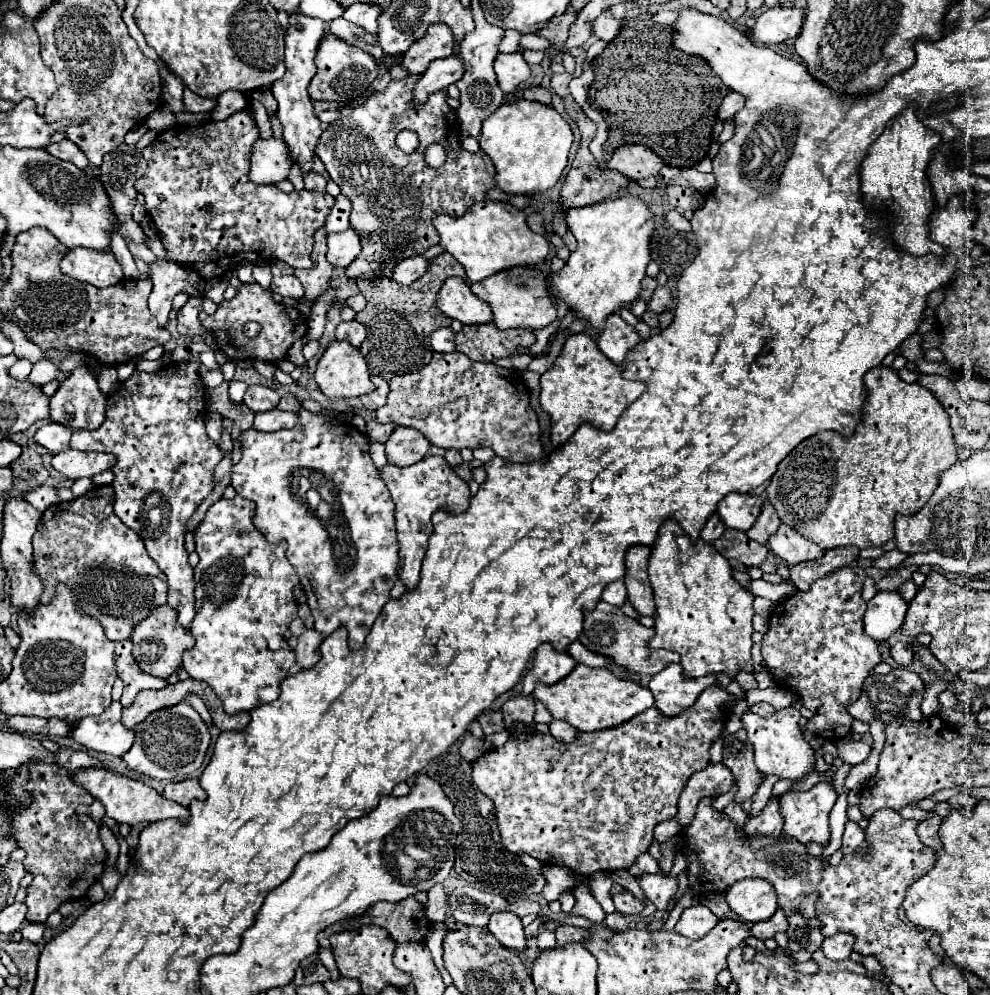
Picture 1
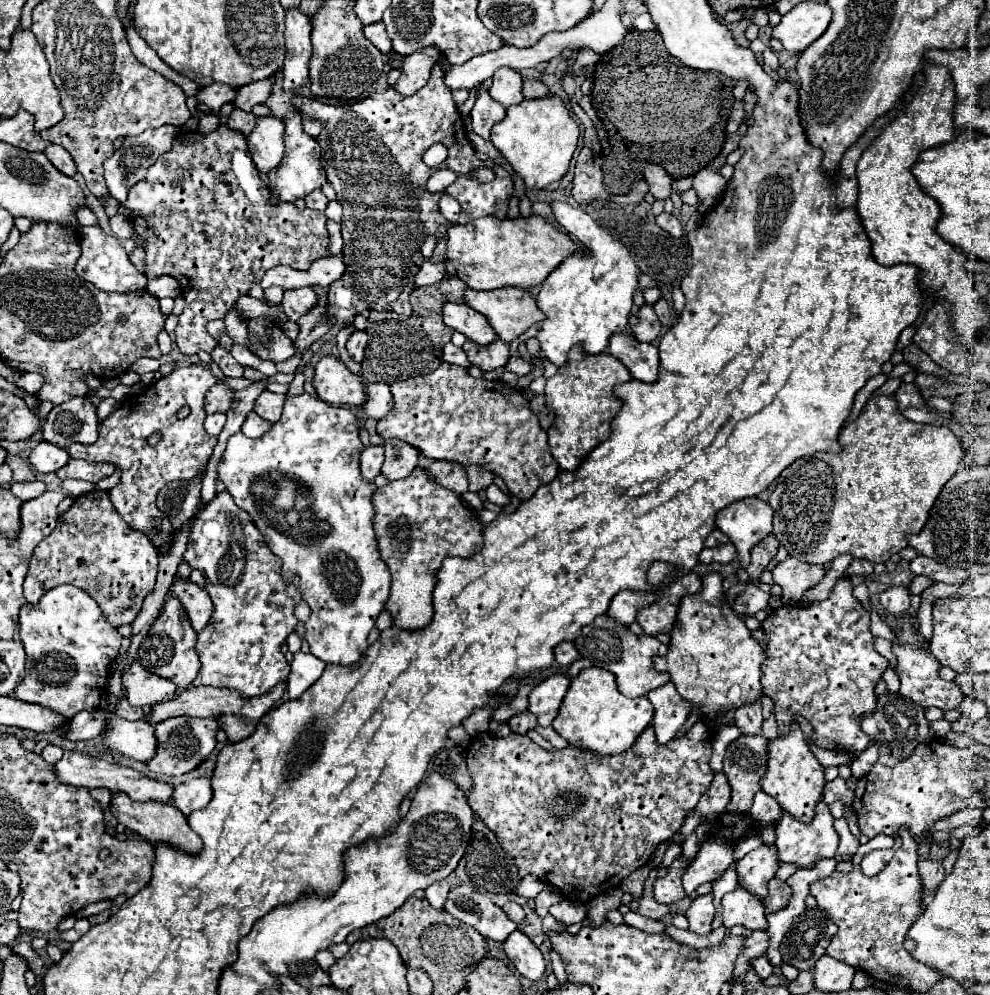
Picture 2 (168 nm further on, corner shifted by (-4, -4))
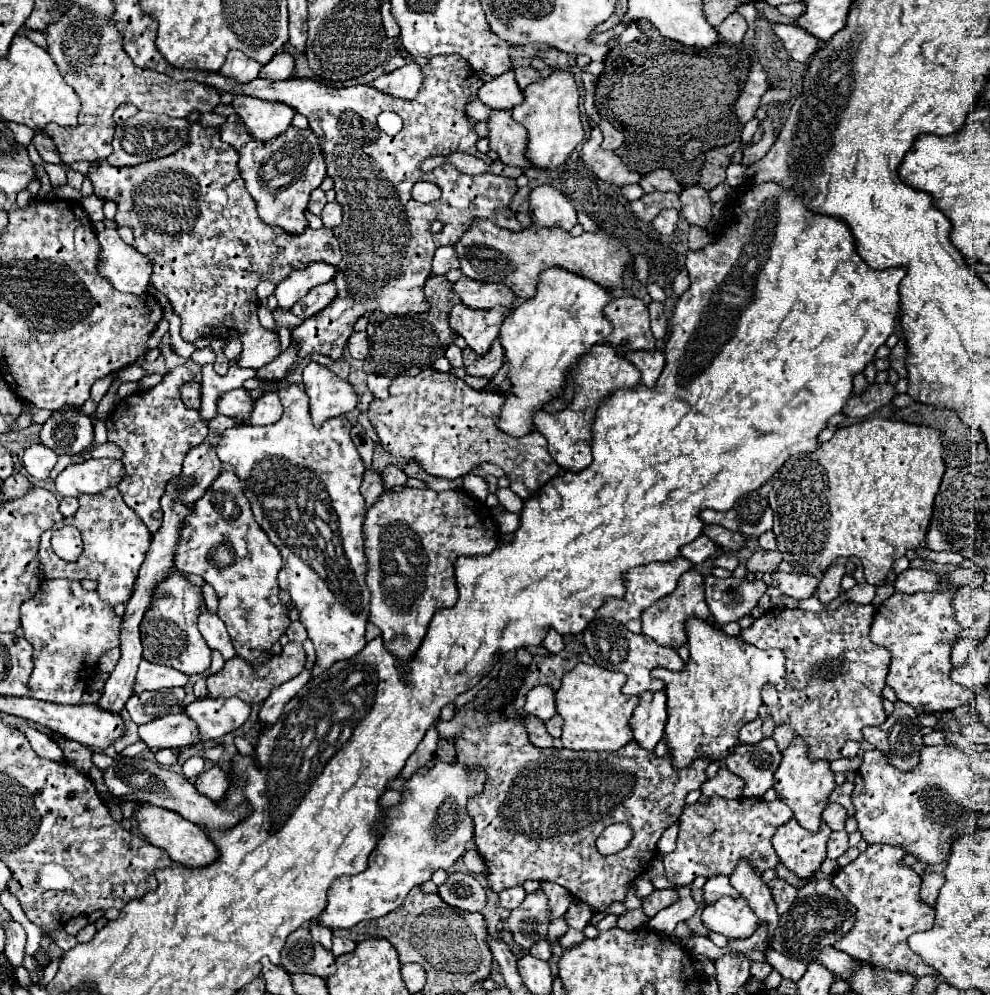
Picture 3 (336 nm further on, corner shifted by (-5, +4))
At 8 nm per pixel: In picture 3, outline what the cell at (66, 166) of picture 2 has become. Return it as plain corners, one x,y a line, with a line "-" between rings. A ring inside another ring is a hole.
35,134
33,136
33,144
35,144
35,150
39,152
43,162
47,162
47,164
61,164
59,152
57,152
53,140
47,134

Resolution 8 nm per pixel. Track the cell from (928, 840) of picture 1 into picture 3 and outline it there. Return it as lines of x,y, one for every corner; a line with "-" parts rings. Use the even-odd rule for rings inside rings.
925,872
923,874
923,884
921,884
921,900
925,900
925,904
929,904
931,908
935,906
937,902
937,896
939,896
939,890
943,886
943,874
935,874
935,872

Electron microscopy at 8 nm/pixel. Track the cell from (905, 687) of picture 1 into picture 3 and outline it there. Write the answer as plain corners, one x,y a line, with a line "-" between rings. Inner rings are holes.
895,702
895,712
875,728
863,728
863,738
881,750
889,764
901,772
917,768
919,750
923,746
923,734
917,720
917,712
905,704

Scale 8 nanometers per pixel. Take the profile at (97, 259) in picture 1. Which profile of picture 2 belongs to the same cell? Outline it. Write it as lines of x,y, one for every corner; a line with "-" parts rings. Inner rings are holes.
82,226
80,228
80,248
82,256
76,262
76,274
88,282
92,282
98,290
106,292
132,292
146,288
146,274
138,272
136,266
128,260
126,250
120,246
118,238
102,232
98,226

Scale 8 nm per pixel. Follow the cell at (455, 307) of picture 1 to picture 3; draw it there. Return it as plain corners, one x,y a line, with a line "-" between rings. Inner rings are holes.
457,304
451,310
449,322
453,330
465,338
467,346
477,356
483,356
493,344
493,340
497,338
499,326
505,320
505,316
509,316
509,312
511,308
501,308
501,306
491,310
475,310
463,304

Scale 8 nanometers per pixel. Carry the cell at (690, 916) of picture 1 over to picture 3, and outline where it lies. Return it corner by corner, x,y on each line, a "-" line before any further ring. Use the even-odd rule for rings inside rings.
711,876
703,886
703,904
713,904
721,896
729,896
729,894
735,894
735,898
739,894
733,892
733,886
729,884
729,876

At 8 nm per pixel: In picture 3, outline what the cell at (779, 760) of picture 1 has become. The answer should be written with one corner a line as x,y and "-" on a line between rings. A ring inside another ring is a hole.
795,738
793,744
783,752
783,760
781,766
775,772
775,792
777,798
783,800
795,814
795,820
809,832
819,832
821,826
821,814
829,804
829,794
835,790
835,780
833,780
833,772
829,768
829,762
819,760
819,762
811,762
807,758
807,746
801,738

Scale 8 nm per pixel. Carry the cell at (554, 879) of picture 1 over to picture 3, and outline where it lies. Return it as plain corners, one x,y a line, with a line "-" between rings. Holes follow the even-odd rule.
543,890
531,892
525,900
511,910
507,916
507,926
513,934
513,942
525,950
529,950
537,940
547,936
549,928
549,904

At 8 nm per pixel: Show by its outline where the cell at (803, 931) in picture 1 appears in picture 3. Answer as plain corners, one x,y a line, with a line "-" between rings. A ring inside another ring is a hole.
819,870
813,882
799,888
797,900
791,904
789,912
781,916
771,948
785,954
787,958
811,962
821,952
821,948
835,944
849,932
849,928
853,928
855,910
857,908
853,908
853,904
849,904
849,900
845,900
845,896
835,886
831,886
831,876

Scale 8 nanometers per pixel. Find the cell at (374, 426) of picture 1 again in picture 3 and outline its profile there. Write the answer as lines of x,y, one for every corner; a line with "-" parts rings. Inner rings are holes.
367,470
363,476
363,484
361,484
361,494
365,498
365,506
371,508
373,502
377,502
377,498
383,492
383,484
381,484
381,476
375,474
373,470

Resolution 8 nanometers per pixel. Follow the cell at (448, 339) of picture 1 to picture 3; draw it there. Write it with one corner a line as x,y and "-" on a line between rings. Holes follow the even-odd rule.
451,344
449,348
447,348
447,352
445,352
445,358
449,360
449,364
453,366
453,368
461,368
463,366
463,358
461,358
461,350
455,346
455,344

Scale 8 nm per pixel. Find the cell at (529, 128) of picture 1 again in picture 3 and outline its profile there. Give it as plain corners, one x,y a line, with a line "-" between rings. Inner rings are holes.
553,70
539,82
525,88
525,102
513,108
513,120
525,126
529,134
527,158
537,168
557,168
561,166
575,146
583,140
583,126
579,116
579,86
571,72

